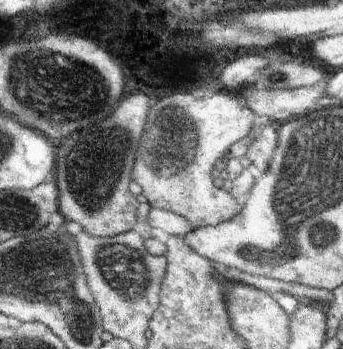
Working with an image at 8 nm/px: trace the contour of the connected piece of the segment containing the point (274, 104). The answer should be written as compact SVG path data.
M324 83L296 89L258 89L249 87L239 92L246 100L246 105L258 113L261 120L286 123L305 111L314 110L314 105L326 96Z

